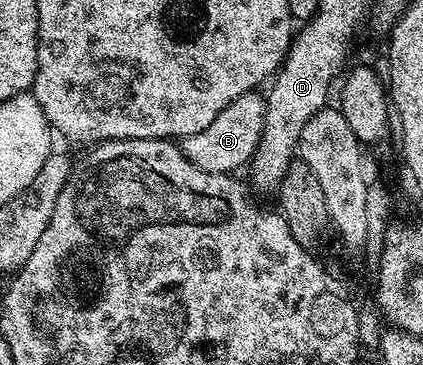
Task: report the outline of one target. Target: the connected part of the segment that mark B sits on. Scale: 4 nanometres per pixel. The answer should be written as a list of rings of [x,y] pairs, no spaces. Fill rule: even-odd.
[[[252,91],[233,99],[233,103],[229,103],[229,107],[225,107],[225,111],[221,111],[221,115],[217,115],[217,119],[205,127],[205,131],[197,131],[197,135],[182,138],[183,154],[206,173],[234,174],[239,171],[235,169],[242,165],[244,168],[255,153],[263,134],[266,110],[267,103],[262,92]]]

